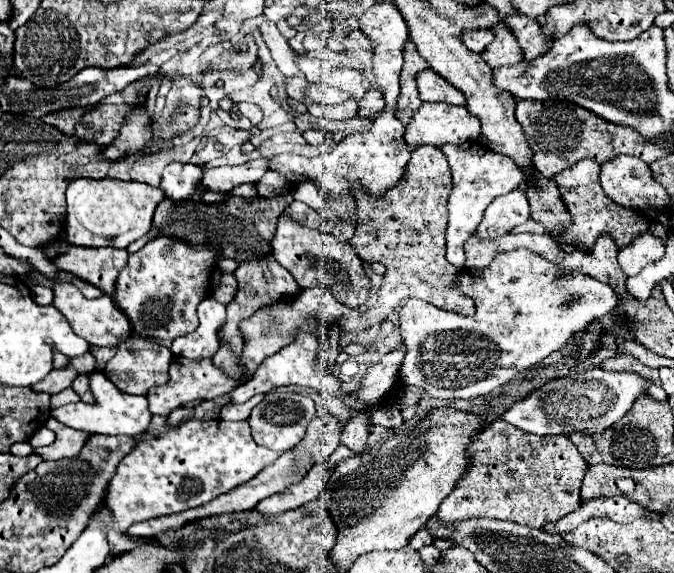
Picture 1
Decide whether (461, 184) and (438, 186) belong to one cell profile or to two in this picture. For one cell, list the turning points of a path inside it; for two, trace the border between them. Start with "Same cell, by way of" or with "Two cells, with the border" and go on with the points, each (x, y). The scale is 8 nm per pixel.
Two cells, with the border (439, 148), (447, 157), (450, 171), (452, 172), (452, 190), (448, 195), (446, 205), (445, 256), (446, 261), (450, 265), (455, 265)

